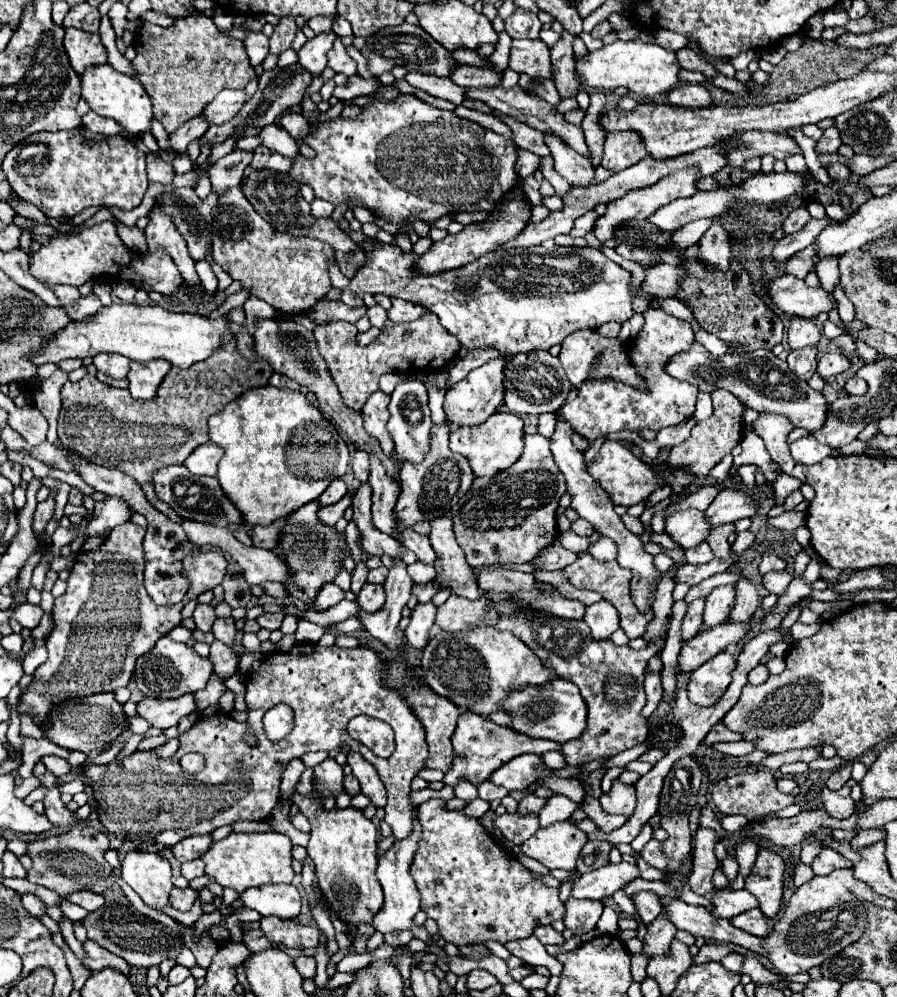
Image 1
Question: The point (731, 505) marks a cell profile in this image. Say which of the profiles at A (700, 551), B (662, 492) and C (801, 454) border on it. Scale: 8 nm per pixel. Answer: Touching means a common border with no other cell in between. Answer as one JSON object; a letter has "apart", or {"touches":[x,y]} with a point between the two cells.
{"A":"apart","B":"apart","C":"apart"}

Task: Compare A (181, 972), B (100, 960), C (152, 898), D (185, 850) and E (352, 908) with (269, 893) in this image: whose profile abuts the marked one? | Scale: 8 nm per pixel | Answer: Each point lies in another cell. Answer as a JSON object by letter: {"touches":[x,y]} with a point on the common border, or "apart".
{"A":"apart","B":"apart","C":"apart","D":"apart","E":"apart"}

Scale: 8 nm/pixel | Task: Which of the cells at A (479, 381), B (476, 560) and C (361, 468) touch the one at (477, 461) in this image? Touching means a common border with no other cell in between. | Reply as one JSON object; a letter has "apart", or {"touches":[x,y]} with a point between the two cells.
{"A":{"touches":[477,423]},"B":{"touches":[509,465]},"C":"apart"}

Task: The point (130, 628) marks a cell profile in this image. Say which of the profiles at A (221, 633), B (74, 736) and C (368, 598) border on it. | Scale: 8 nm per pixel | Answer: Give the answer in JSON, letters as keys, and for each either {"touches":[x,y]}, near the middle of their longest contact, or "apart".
{"A":"apart","B":{"touches":[72,698]},"C":"apart"}

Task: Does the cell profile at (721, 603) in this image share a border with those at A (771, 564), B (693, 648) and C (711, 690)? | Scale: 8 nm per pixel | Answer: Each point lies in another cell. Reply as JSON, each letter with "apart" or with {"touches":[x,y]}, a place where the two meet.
{"A":"apart","B":{"touches":[715,625]},"C":"apart"}

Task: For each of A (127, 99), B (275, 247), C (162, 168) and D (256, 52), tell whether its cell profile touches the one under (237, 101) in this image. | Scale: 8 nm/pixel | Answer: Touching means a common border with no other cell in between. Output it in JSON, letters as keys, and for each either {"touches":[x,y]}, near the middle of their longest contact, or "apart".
{"A":"apart","B":"apart","C":"apart","D":"apart"}

